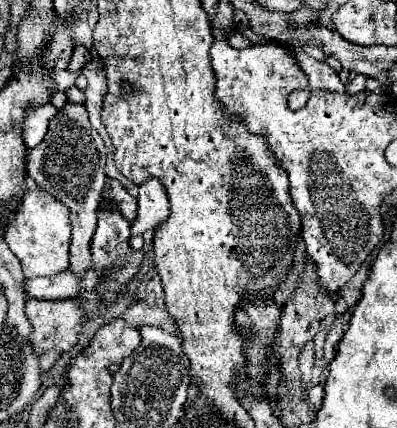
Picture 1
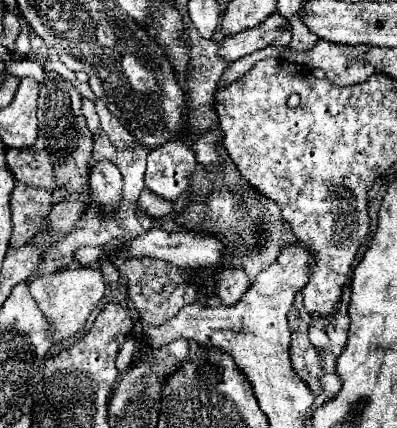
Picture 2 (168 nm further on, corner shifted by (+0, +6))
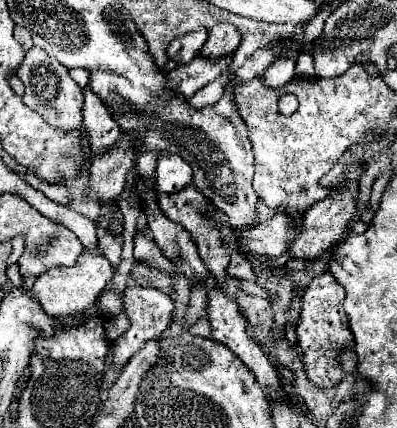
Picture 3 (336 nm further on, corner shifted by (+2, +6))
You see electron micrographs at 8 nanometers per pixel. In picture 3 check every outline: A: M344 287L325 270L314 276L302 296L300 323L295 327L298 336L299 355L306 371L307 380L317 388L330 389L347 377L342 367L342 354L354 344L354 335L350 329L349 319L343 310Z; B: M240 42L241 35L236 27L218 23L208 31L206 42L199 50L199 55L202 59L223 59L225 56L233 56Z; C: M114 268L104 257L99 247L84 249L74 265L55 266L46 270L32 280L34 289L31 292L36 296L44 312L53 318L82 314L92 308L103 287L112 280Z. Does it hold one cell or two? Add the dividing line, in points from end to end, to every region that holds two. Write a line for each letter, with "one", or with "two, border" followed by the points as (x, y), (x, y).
A: one
B: one
C: one

